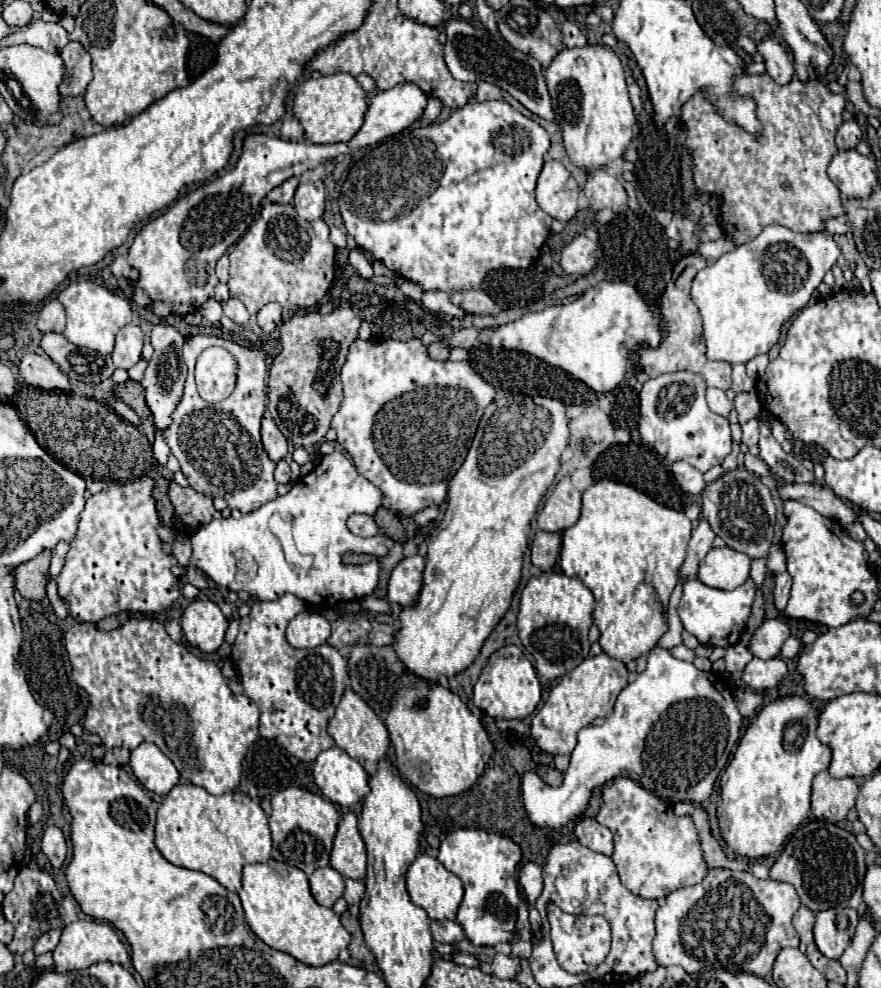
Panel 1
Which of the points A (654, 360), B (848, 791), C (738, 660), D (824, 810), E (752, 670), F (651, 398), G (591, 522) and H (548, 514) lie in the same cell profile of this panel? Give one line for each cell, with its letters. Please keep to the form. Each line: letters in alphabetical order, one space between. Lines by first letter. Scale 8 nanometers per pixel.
A
B D
C
E
F
G
H

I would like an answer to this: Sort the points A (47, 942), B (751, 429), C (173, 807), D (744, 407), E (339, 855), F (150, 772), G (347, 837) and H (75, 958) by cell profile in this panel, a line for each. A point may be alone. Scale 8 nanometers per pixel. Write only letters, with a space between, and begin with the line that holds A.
A
B
C
D
E G
F
H

